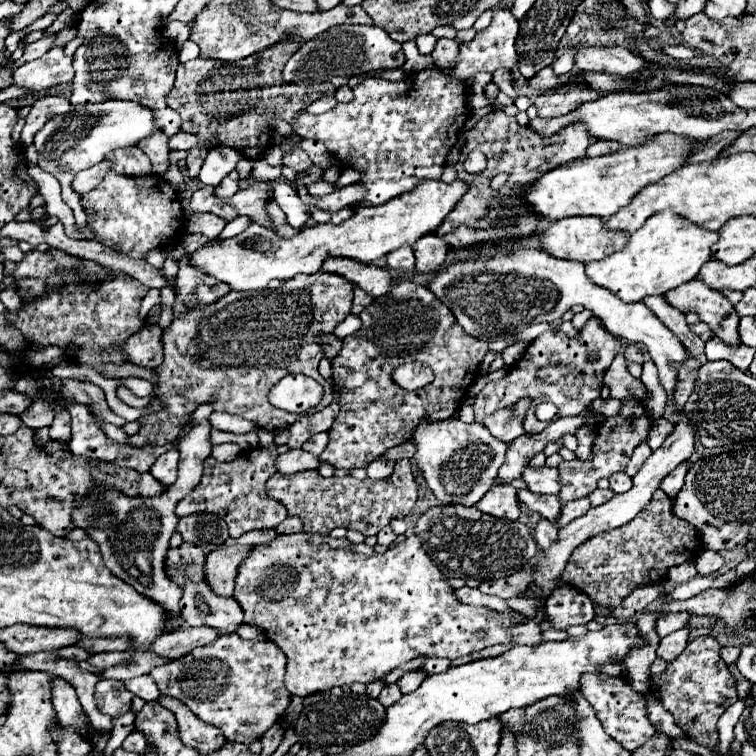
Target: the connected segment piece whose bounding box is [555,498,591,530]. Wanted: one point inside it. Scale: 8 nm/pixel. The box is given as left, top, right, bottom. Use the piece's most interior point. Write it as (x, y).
(571, 510)

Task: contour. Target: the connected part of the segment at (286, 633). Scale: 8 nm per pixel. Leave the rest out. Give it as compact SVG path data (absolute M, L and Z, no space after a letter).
M283 534L283 536L279 536L269 546L255 546L253 548L253 552L249 554L249 558L243 562L243 566L239 570L233 598L241 604L241 608L245 612L245 624L263 628L269 634L269 638L285 652L285 656L289 658L287 660L287 674L285 674L285 688L291 694L301 696L301 698L317 694L317 692L323 692L323 690L331 690L333 686L343 686L343 684L353 684L353 682L367 684L371 680L381 680L393 668L403 666L405 662L409 662L411 658L421 656L421 654L425 654L429 658L449 658L449 660L455 660L459 656L465 656L465 654L471 654L471 652L479 652L479 650L483 650L487 646L493 646L497 642L515 642L515 644L529 644L529 646L535 646L535 644L543 642L541 636L539 636L539 632L541 632L539 622L543 620L541 614L535 616L535 618L529 618L527 622L513 622L511 616L499 614L499 612L495 612L491 608L487 610L487 608L475 608L475 606L461 604L453 596L453 588L445 584L441 570L431 562L431 558L423 550L423 546L421 546L421 542L419 542L417 536L409 536L407 540L403 540L401 544L397 544L395 548L389 548L385 554L361 556L361 554L355 554L355 552L349 552L349 550L343 550L343 548L335 550L329 544L309 546L305 534Z

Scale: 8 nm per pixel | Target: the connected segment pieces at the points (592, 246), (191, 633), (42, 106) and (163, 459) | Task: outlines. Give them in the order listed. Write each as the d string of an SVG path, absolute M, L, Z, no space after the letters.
M569 216L553 222L543 230L543 248L555 258L563 260L575 260L589 264L593 260L607 258L609 254L621 250L629 240L629 234L625 230L609 230L605 220L599 216Z
M183 626L179 628L175 634L163 634L159 640L155 640L155 646L151 646L151 652L155 652L157 656L165 656L171 660L177 660L185 654L189 654L191 650L209 644L211 640L215 640L219 634L215 632L215 628L203 626L203 628L189 628Z
M45 94L41 98L35 100L35 104L31 106L31 112L25 118L25 126L21 132L21 144L27 146L33 142L33 136L37 134L37 130L47 122L49 114L63 114L69 112L73 106L67 98L63 96L53 96L53 94Z
M171 448L155 460L155 464L151 466L151 474L165 486L171 486L177 478L177 466L179 466L179 452Z

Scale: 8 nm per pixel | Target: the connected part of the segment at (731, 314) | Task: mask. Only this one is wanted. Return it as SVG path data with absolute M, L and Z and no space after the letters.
M699 278L665 292L665 300L681 312L695 312L723 342L733 346L741 344L737 336L739 316L733 304L723 294L703 286Z

